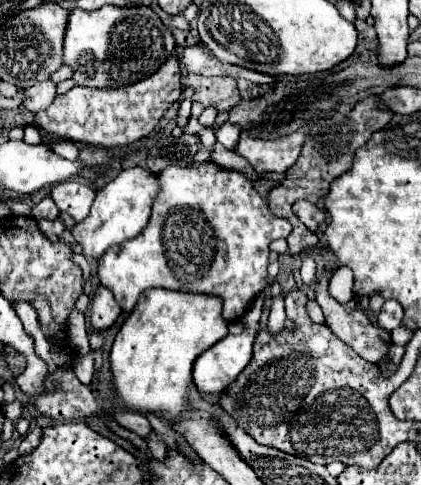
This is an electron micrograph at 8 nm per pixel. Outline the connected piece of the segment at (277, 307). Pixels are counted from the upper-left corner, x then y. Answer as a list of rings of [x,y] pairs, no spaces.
[[[274,282],[270,286],[270,294],[272,294],[272,308],[270,308],[270,316],[268,316],[268,332],[270,334],[278,334],[284,328],[284,298],[282,298],[282,288],[278,282]]]

